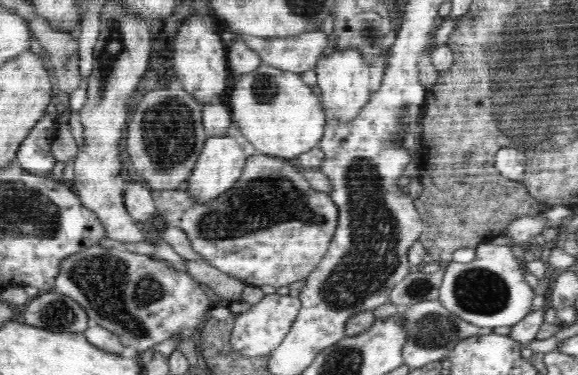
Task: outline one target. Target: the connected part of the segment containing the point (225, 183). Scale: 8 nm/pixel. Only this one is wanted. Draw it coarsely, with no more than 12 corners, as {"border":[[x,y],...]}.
{"border":[[233,134],[208,136],[185,184],[195,203],[234,187],[246,159]]}

